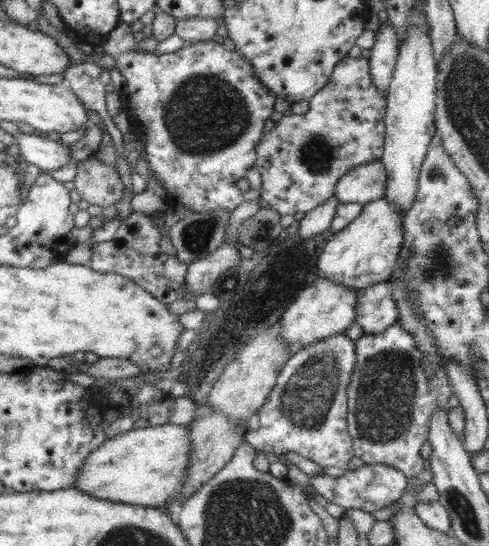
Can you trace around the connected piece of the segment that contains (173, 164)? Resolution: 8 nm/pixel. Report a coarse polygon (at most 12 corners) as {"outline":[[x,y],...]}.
{"outline":[[216,42],[102,46],[169,206],[233,210],[276,100]]}

